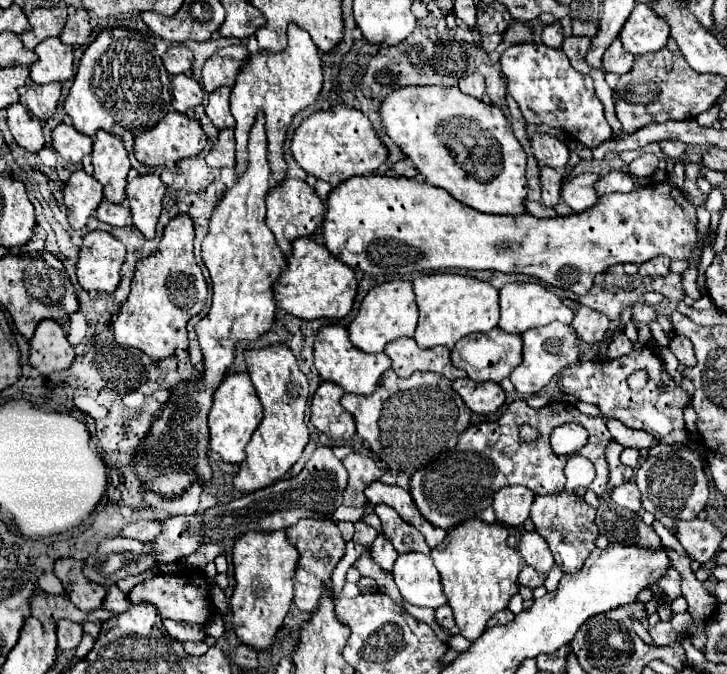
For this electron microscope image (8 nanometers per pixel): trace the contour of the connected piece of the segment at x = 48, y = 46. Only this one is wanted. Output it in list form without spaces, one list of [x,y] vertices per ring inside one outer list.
[[[47,38],[35,46],[35,54],[39,56],[37,62],[31,64],[31,80],[37,84],[45,82],[65,82],[73,76],[73,48],[63,44],[59,38]]]

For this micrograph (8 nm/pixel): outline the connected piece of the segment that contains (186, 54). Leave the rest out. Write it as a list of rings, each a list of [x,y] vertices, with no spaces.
[[[171,46],[163,54],[163,64],[171,76],[181,74],[181,72],[191,72],[193,52],[187,46]]]

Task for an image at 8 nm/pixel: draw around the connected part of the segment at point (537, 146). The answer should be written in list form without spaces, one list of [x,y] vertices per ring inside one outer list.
[[[529,132],[527,136],[531,142],[533,156],[537,158],[537,162],[541,166],[549,166],[549,168],[565,168],[567,166],[569,150],[563,144],[563,140],[559,140],[553,134],[543,134],[543,132]]]

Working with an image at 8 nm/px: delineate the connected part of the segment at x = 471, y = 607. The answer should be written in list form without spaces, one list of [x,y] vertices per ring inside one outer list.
[[[475,518],[453,528],[447,540],[431,550],[455,624],[467,640],[477,640],[485,630],[487,620],[495,612],[507,610],[509,600],[519,592],[517,574],[521,572],[521,556],[515,548],[507,546],[507,536],[509,532],[503,524],[485,524]]]

